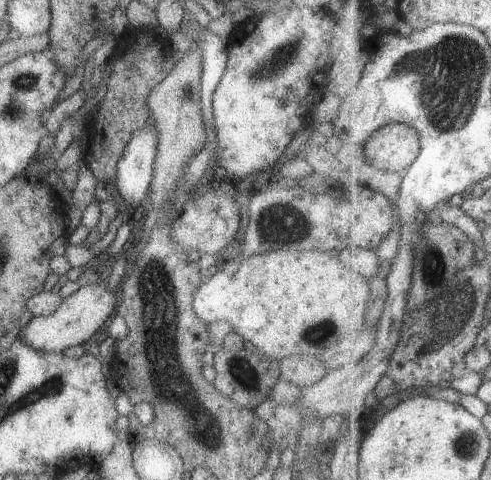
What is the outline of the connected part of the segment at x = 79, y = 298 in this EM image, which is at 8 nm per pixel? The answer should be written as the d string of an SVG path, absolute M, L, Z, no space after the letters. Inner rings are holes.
M103 279L100 284L79 287L75 293L62 298L61 304L54 313L45 317L31 317L22 326L17 338L36 351L54 353L61 353L66 347L88 341L98 329L100 330L106 325L118 303L118 292L107 291L105 285L106 280Z

